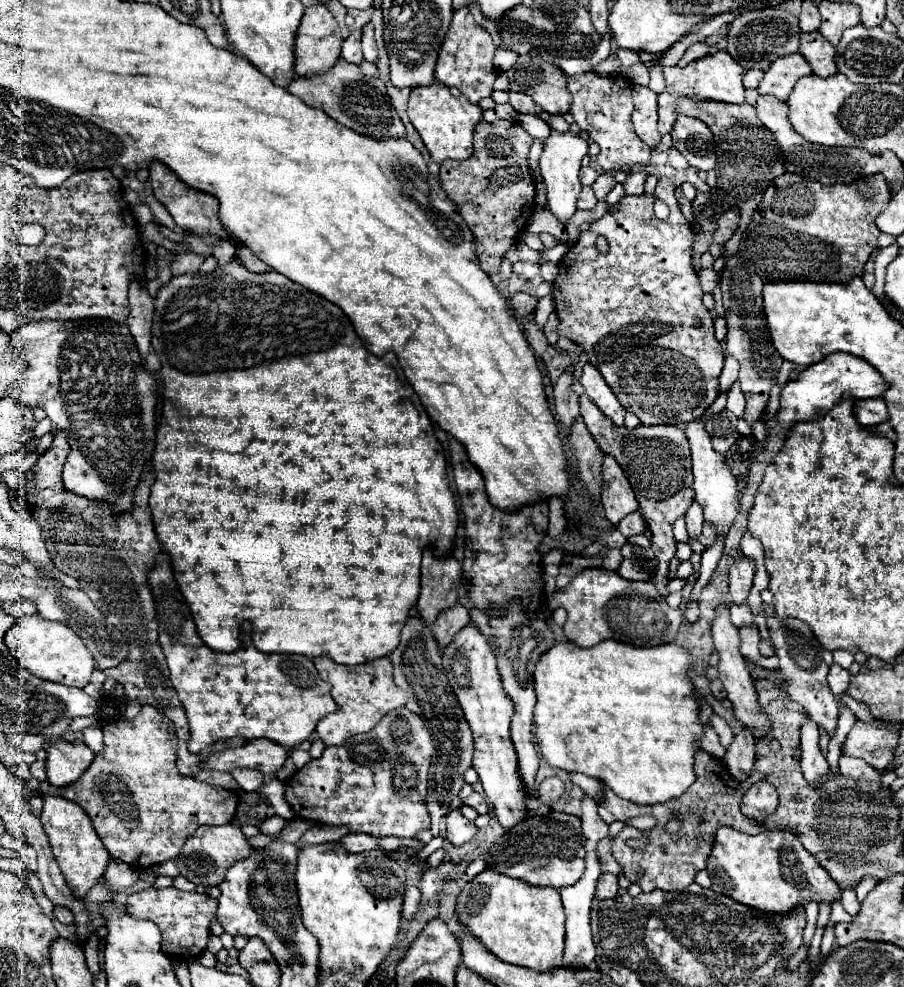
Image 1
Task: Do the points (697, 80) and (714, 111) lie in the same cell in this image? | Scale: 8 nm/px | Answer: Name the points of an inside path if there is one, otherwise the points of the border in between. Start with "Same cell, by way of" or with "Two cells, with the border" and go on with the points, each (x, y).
Two cells, with the border (677, 116), (676, 99), (678, 99), (679, 96), (691, 97), (693, 100), (721, 101), (725, 104), (742, 104), (745, 102)

